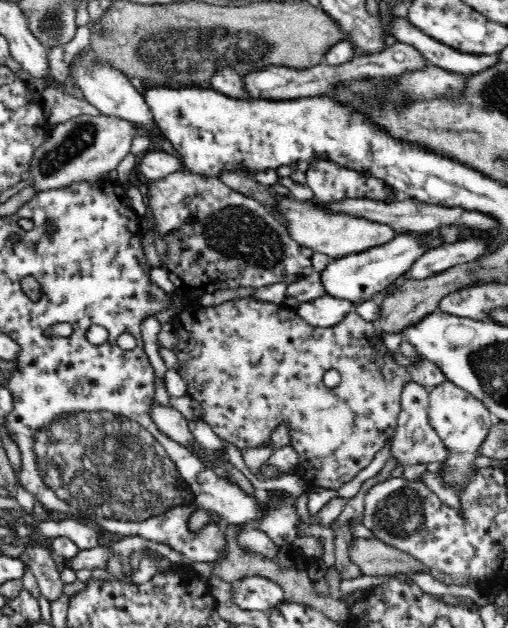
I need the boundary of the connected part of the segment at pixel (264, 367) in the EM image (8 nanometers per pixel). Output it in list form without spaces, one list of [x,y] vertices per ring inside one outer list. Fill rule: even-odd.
[[[236,299],[235,301],[223,302],[212,308],[200,307],[192,313],[183,309],[181,313],[173,317],[171,324],[177,330],[176,334],[178,336],[178,344],[173,349],[179,359],[177,370],[186,383],[186,395],[191,399],[195,399],[195,401],[199,401],[199,405],[201,405],[199,419],[208,423],[222,440],[233,443],[240,450],[265,445],[270,440],[273,432],[281,424],[285,424],[287,430],[289,430],[290,446],[299,455],[299,467],[309,469],[309,481],[313,481],[317,487],[331,489],[331,491],[337,491],[345,482],[355,479],[355,475],[359,471],[363,471],[375,459],[375,455],[389,443],[398,426],[398,415],[402,408],[404,389],[414,382],[414,374],[410,372],[409,366],[403,365],[396,356],[398,352],[389,350],[385,346],[383,332],[377,330],[373,322],[362,319],[353,311],[334,327],[315,328],[301,318],[295,310],[283,304],[279,305],[253,299]],[[329,369],[335,369],[341,375],[341,381],[339,381],[337,387],[327,387],[323,382],[323,377],[325,377],[325,373]]]

